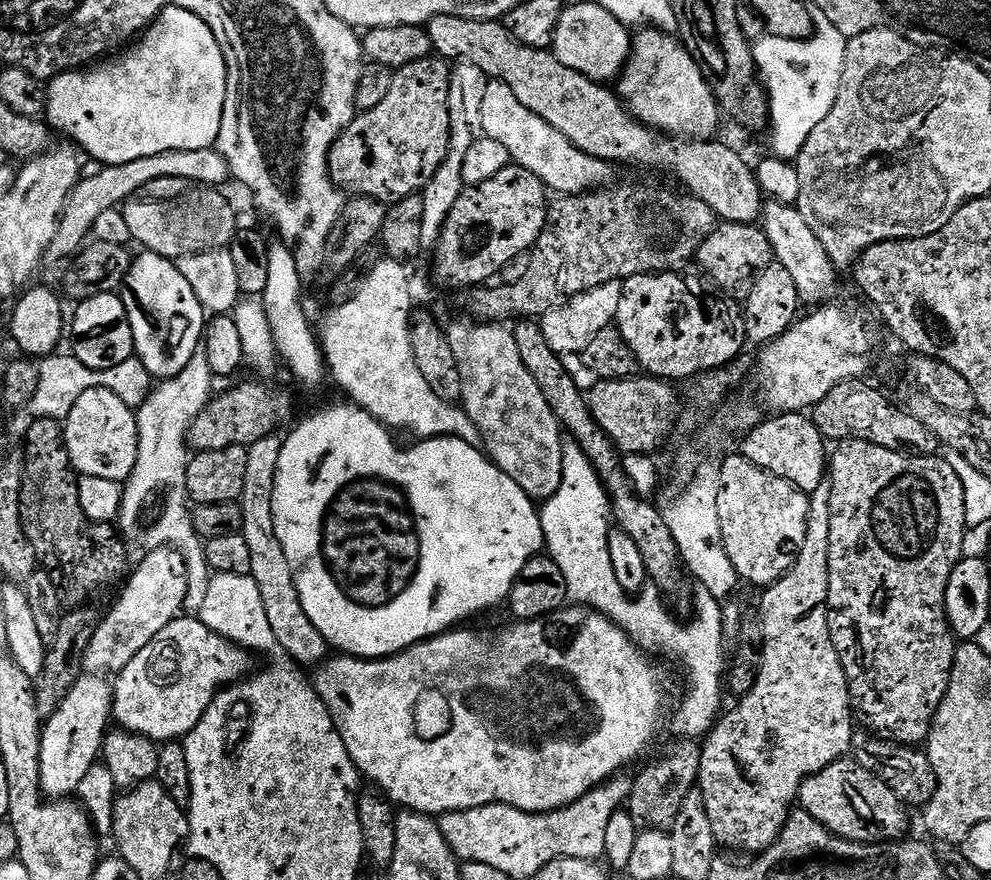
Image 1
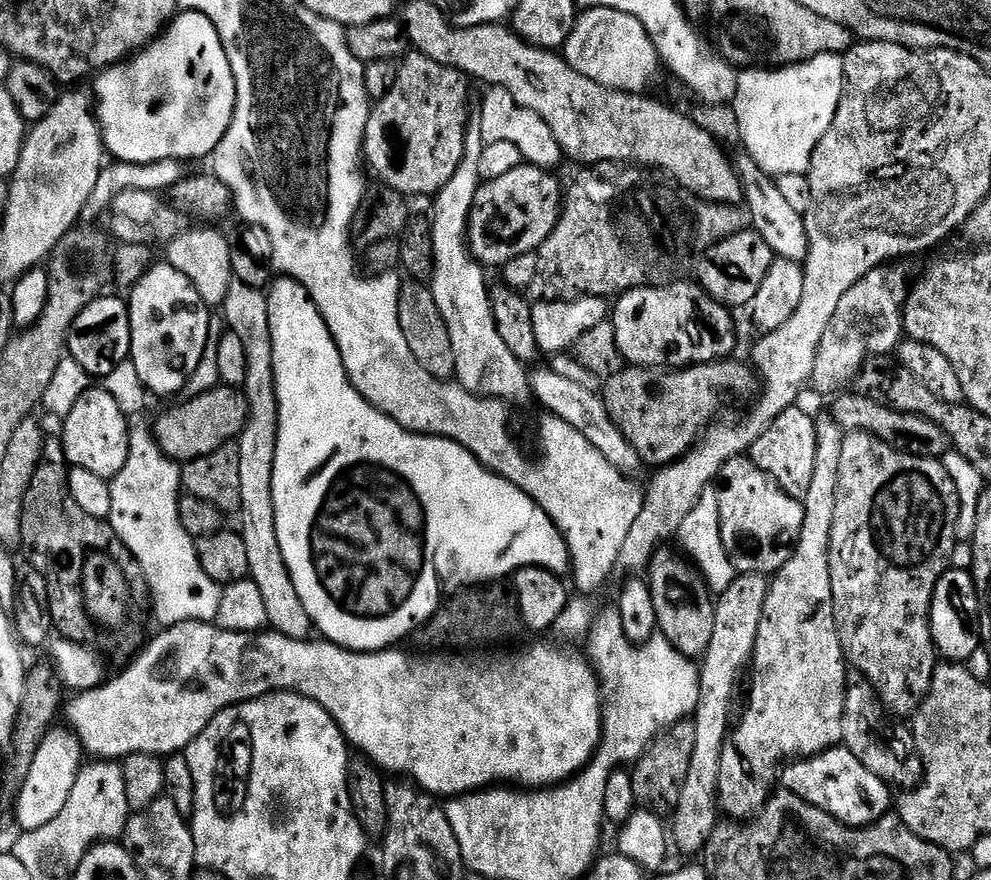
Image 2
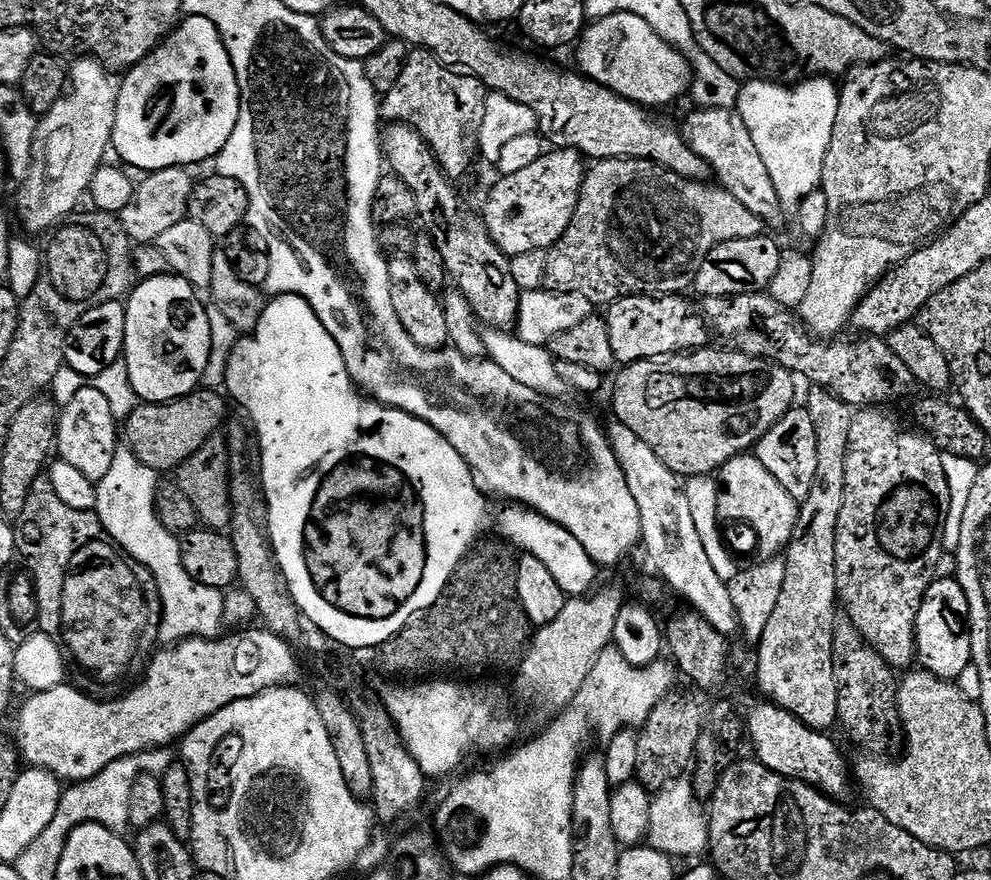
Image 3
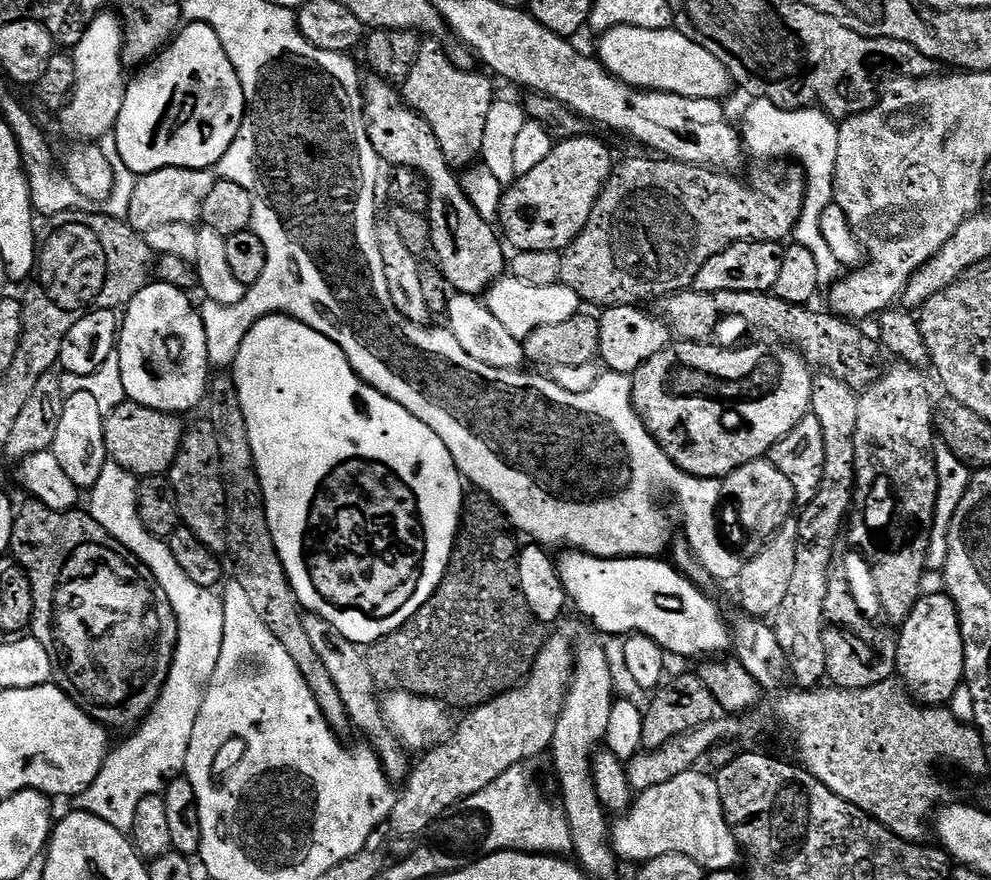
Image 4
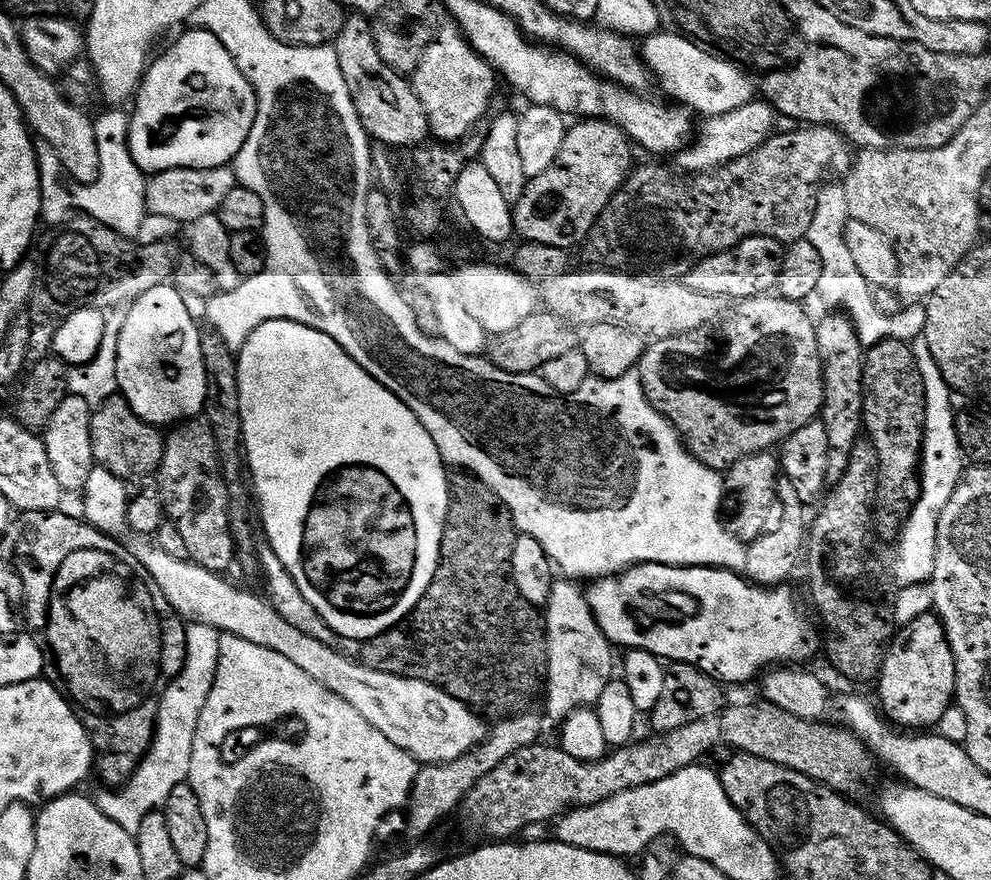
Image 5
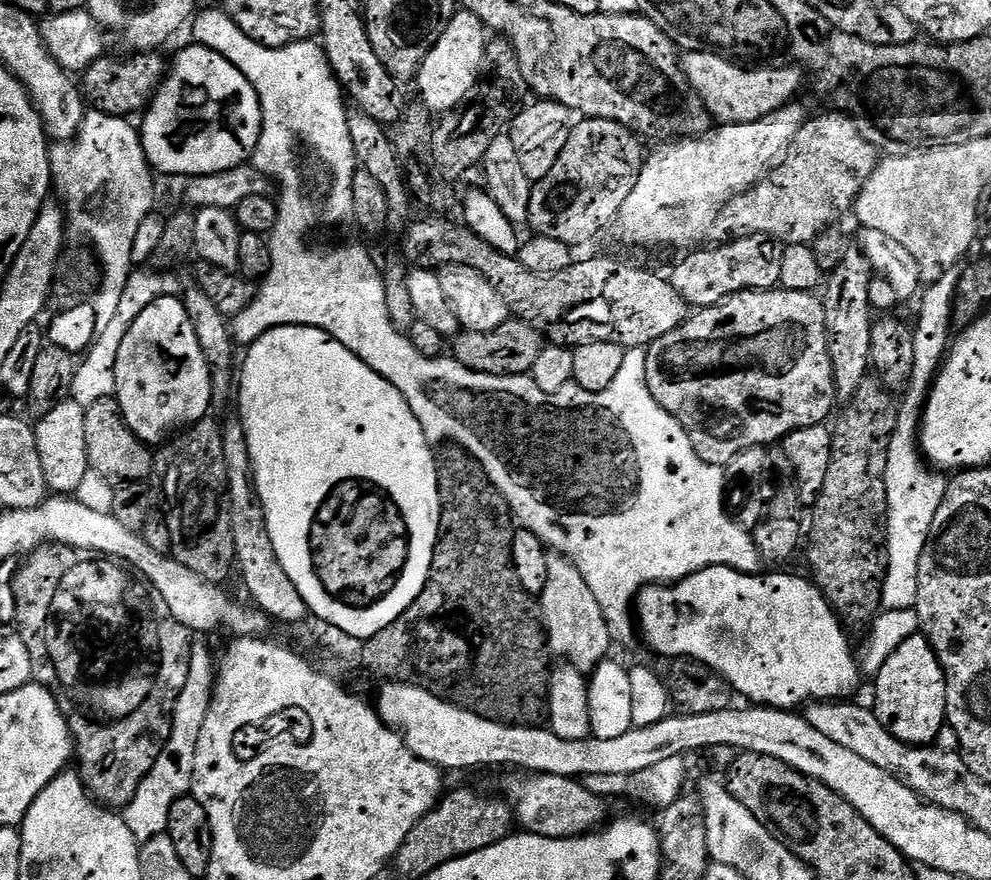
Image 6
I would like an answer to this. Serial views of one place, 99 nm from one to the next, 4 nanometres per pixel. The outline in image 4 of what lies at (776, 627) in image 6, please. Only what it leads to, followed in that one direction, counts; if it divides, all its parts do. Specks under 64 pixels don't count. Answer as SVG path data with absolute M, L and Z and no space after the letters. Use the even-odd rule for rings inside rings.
M564 550L561 556L556 560L556 568L560 571L560 577L564 583L565 590L568 591L568 598L571 607L577 608L586 619L592 620L592 624L600 632L605 632L608 636L620 636L619 638L627 638L633 634L637 636L645 636L654 642L658 642L658 646L664 649L665 653L676 656L704 656L700 658L712 658L717 654L724 654L724 652L733 647L734 636L730 631L730 624L724 621L724 616L720 613L720 608L711 600L710 597L704 593L705 589L701 585L696 584L688 579L679 568L673 566L667 559L664 558L649 558L646 556L626 556L623 558L609 558L607 556L592 556L589 552L581 552L579 550Z

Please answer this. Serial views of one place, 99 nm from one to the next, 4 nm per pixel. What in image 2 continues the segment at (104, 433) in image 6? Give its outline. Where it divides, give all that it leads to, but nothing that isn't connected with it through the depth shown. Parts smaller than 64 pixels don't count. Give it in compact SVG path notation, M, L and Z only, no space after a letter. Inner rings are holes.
M219 386L188 400L185 404L176 404L169 412L164 412L154 423L154 435L158 446L166 456L177 462L197 460L206 454L214 454L224 444L235 441L248 421L248 400L243 391L236 386Z

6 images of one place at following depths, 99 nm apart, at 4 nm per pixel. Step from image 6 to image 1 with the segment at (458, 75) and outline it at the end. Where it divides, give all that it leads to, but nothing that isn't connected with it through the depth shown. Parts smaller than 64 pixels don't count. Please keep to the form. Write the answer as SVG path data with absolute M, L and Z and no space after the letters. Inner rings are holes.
M440 58L410 62L410 66L395 69L390 94L386 94L386 99L378 102L374 110L360 112L332 146L328 156L328 173L337 188L345 193L350 192L348 194L353 197L372 197L383 202L400 202L423 193L428 183L441 171L440 160L447 158L448 147L453 147L454 144L448 109L451 86L452 73L449 65Z

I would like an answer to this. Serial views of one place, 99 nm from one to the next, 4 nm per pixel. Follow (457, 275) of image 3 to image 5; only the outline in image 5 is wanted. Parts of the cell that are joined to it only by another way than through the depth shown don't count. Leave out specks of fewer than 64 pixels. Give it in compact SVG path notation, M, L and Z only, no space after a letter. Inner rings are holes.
M359 14L349 15L334 42L334 47L338 54L342 78L346 78L346 86L350 86L350 98L354 98L358 118L368 131L369 137L388 150L411 150L425 143L430 136L426 106L422 106L411 83L390 70L386 62L382 62L382 54L378 54L378 46L374 42L372 20Z

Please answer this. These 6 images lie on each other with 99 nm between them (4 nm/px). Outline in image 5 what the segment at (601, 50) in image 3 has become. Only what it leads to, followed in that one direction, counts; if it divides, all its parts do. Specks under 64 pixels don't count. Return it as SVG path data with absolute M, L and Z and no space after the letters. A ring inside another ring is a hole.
M661 30L656 35L647 37L642 44L642 55L649 73L655 79L657 76L676 95L673 97L679 103L701 117L730 114L742 106L751 104L754 99L751 82L730 61L719 60L705 48L699 48L694 42L676 35L671 30Z

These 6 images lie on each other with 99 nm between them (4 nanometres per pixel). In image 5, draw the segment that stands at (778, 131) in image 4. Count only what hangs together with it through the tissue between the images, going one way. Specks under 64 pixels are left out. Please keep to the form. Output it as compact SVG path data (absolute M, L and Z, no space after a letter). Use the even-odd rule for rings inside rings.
M825 183L821 187L820 197L814 210L814 222L810 222L810 230L806 237L817 248L818 255L822 258L822 278L818 282L819 299L824 299L832 307L829 309L839 310L843 315L852 319L858 338L864 344L865 349L873 348L875 344L881 344L883 340L919 341L926 330L927 303L909 303L898 318L879 312L870 286L866 278L862 278L862 270L858 270L858 265L854 263L854 258L850 255L850 246L846 246L844 231L849 219L846 190L843 183Z

